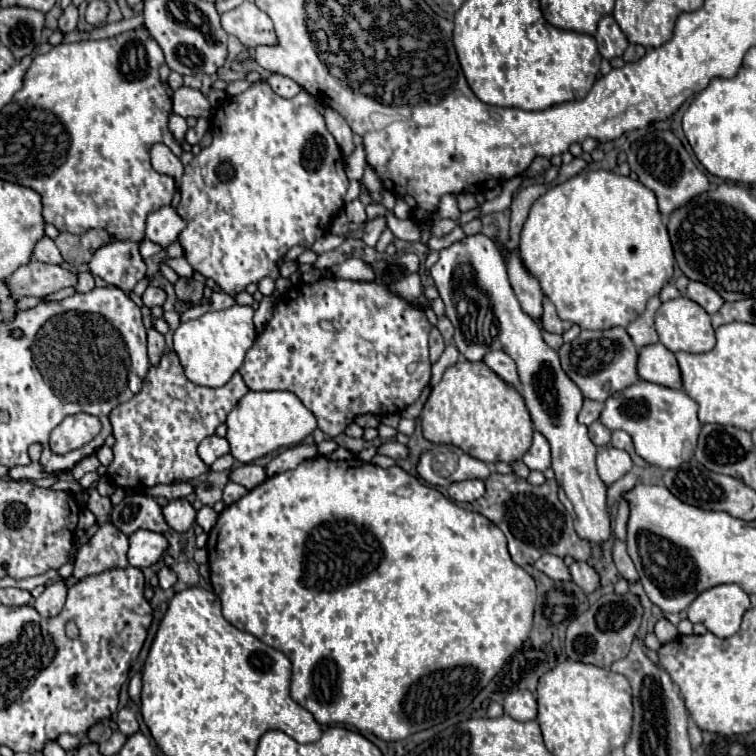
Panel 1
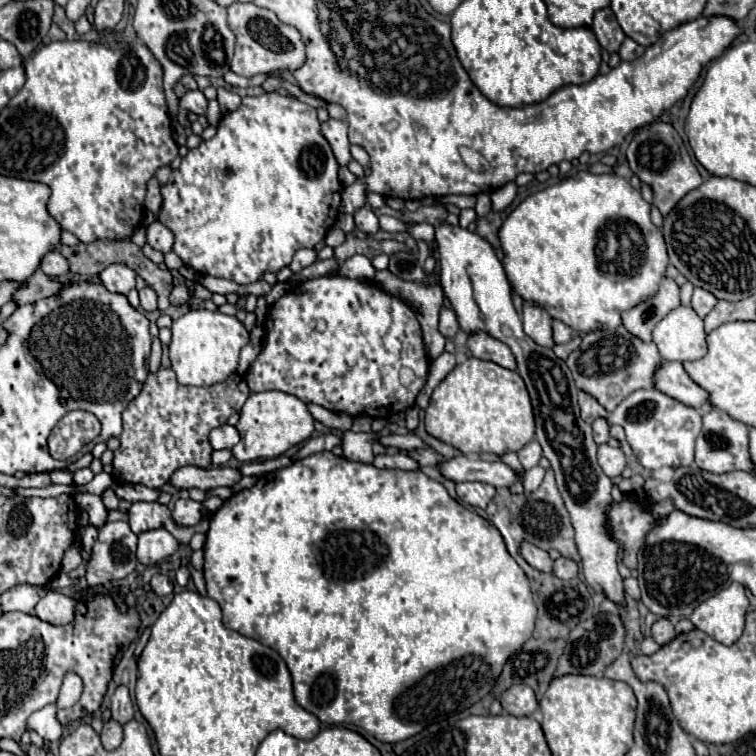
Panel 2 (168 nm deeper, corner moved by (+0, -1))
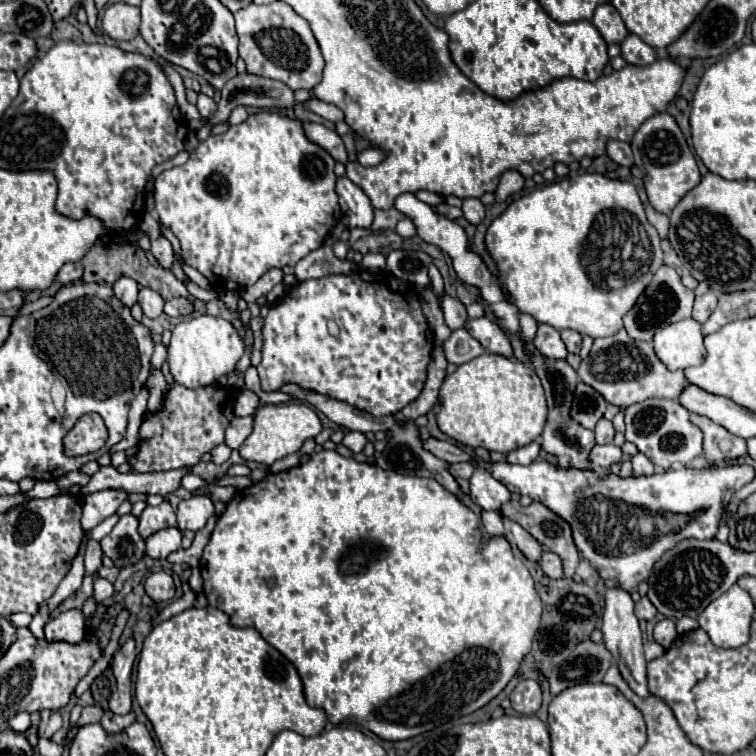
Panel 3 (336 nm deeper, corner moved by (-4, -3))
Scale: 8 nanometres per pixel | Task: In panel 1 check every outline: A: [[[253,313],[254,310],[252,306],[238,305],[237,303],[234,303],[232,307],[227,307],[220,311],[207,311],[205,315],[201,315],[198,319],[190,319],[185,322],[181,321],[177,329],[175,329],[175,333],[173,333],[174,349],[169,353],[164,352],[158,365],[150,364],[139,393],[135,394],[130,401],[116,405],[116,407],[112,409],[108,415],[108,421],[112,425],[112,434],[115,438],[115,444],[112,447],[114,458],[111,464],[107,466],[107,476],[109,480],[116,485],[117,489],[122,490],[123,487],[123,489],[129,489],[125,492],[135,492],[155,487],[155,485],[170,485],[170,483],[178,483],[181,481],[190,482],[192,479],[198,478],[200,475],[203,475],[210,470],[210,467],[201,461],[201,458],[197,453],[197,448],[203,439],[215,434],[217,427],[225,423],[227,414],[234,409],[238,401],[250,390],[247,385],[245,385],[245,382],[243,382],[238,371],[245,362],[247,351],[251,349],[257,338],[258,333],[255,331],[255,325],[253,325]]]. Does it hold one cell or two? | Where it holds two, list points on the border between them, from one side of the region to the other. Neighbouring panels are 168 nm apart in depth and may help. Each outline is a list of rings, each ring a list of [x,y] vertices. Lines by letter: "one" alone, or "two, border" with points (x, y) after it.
A: two, border (173, 349), (184, 375), (196, 384), (220, 386), (237, 372)

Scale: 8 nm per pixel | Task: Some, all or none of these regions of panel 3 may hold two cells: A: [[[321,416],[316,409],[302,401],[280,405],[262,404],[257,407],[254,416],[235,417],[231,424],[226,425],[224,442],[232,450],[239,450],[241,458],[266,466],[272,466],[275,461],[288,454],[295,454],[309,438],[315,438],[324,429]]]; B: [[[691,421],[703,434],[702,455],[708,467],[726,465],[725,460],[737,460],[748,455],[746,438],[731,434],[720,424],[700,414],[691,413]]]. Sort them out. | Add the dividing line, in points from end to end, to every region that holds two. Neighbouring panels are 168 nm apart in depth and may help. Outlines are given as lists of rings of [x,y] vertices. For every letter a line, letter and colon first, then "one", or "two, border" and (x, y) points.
A: two, border (254, 416), (250, 434), (240, 444), (238, 449)
B: one

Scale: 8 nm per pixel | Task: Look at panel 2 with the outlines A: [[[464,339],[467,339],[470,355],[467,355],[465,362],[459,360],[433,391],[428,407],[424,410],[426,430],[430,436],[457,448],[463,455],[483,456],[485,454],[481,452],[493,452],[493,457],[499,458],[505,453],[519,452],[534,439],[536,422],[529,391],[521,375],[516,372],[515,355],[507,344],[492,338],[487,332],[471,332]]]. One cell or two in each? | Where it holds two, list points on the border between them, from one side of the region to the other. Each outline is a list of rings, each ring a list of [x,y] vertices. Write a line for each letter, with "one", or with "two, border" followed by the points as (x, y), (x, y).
A: two, border (470, 355), (480, 359), (489, 359), (508, 369), (515, 370)

